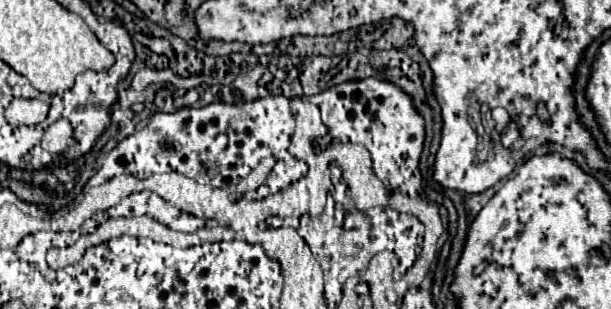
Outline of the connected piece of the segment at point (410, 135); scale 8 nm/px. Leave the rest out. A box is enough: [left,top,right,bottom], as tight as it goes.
[302,78,425,196]

